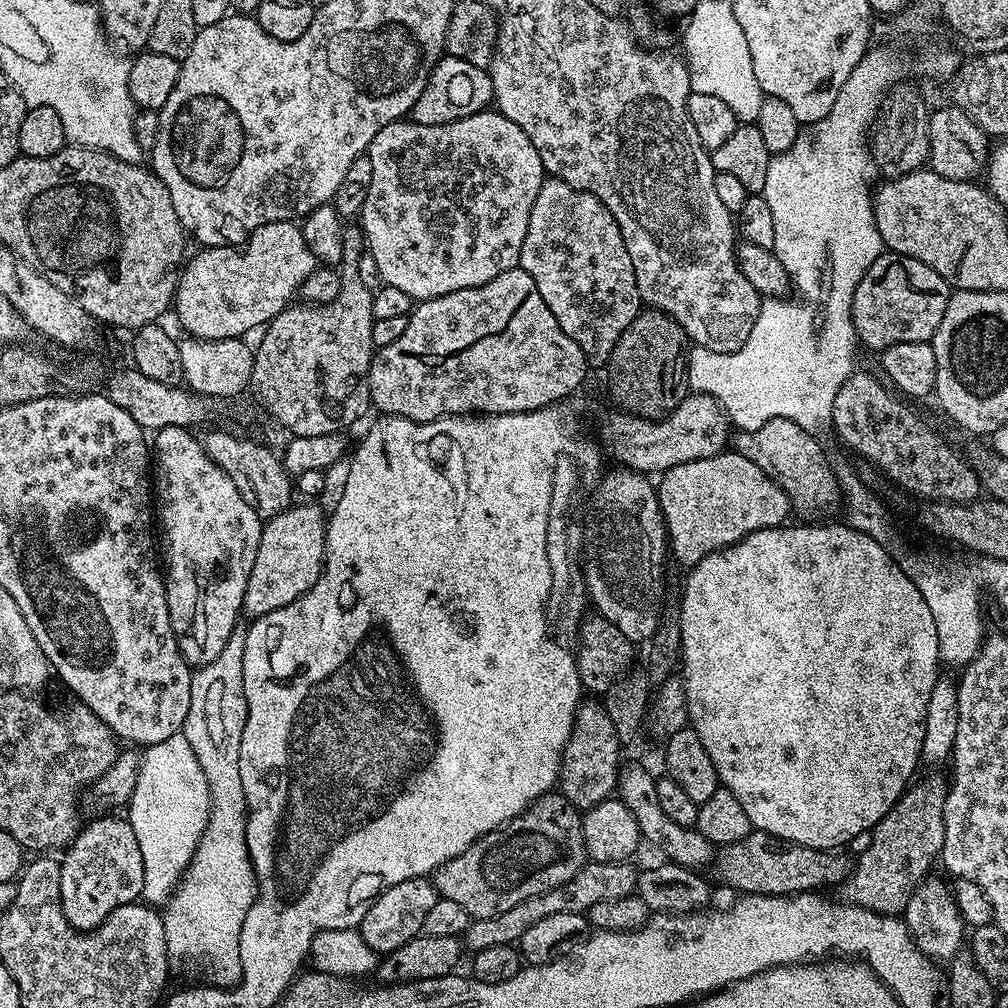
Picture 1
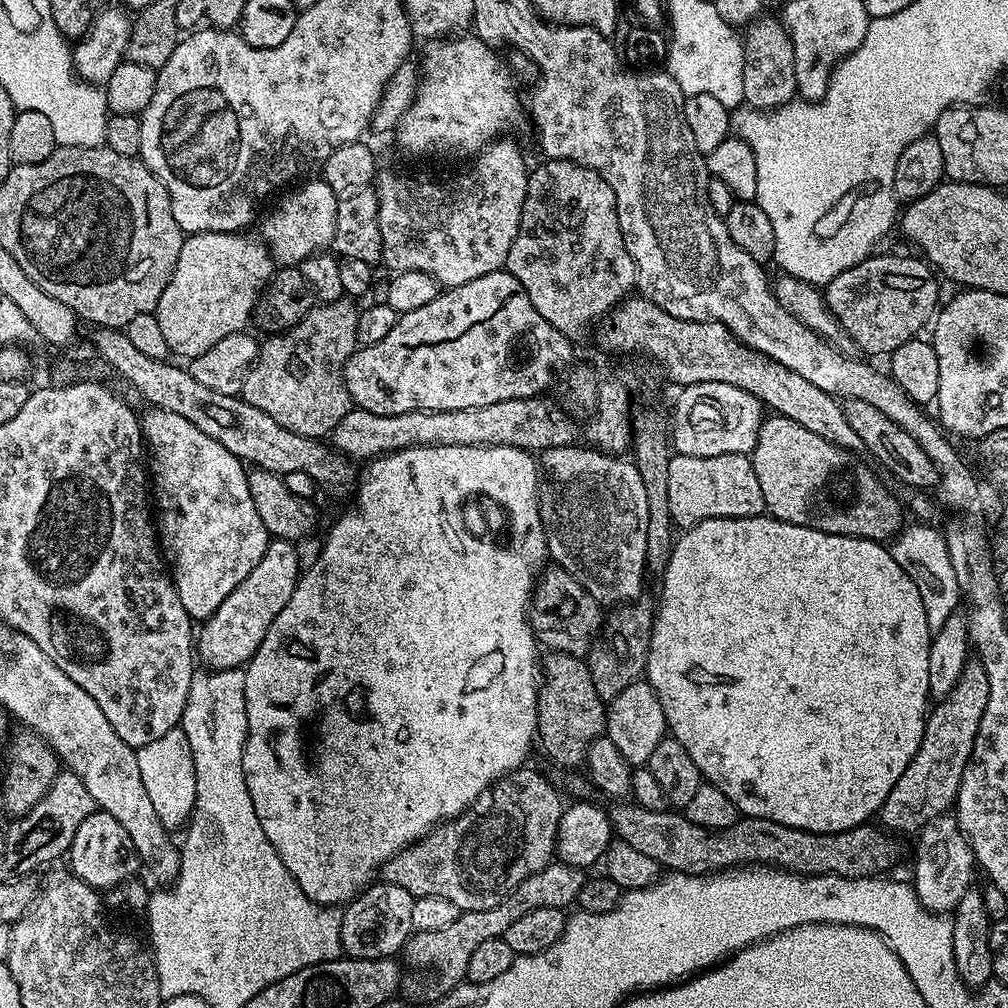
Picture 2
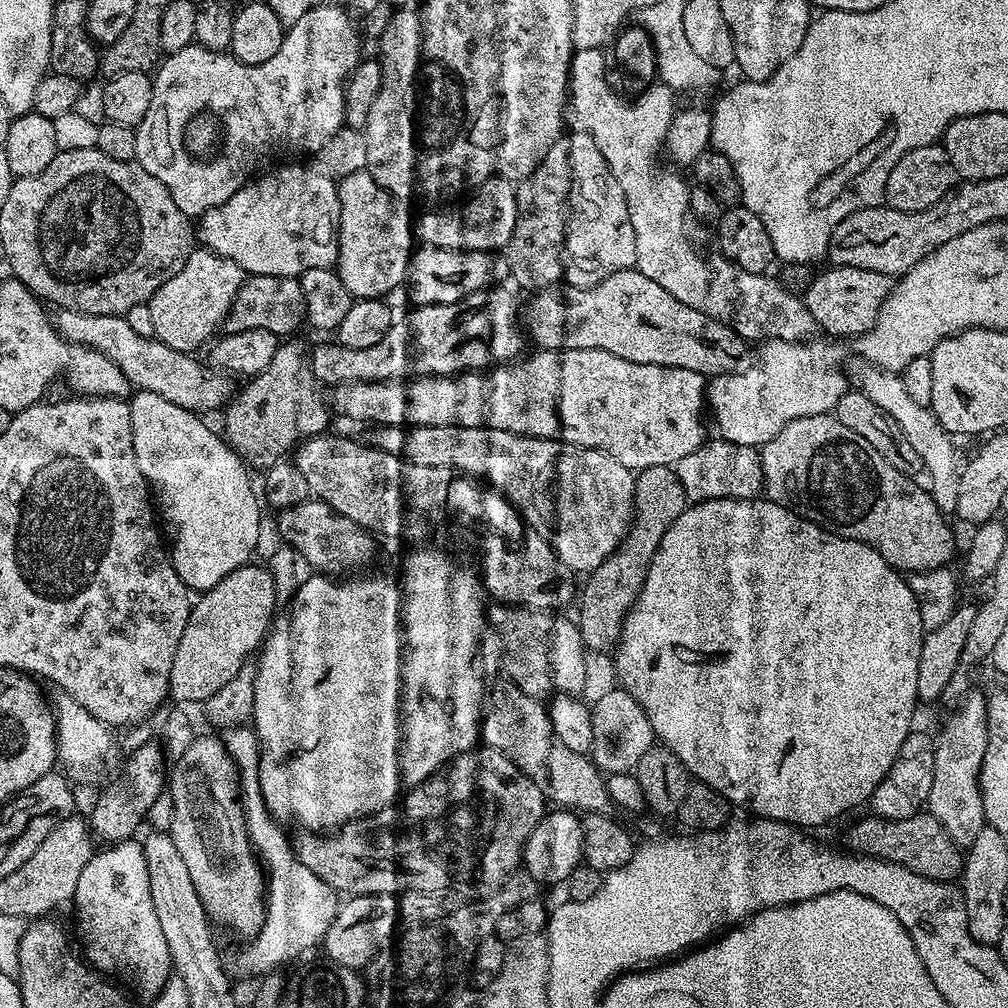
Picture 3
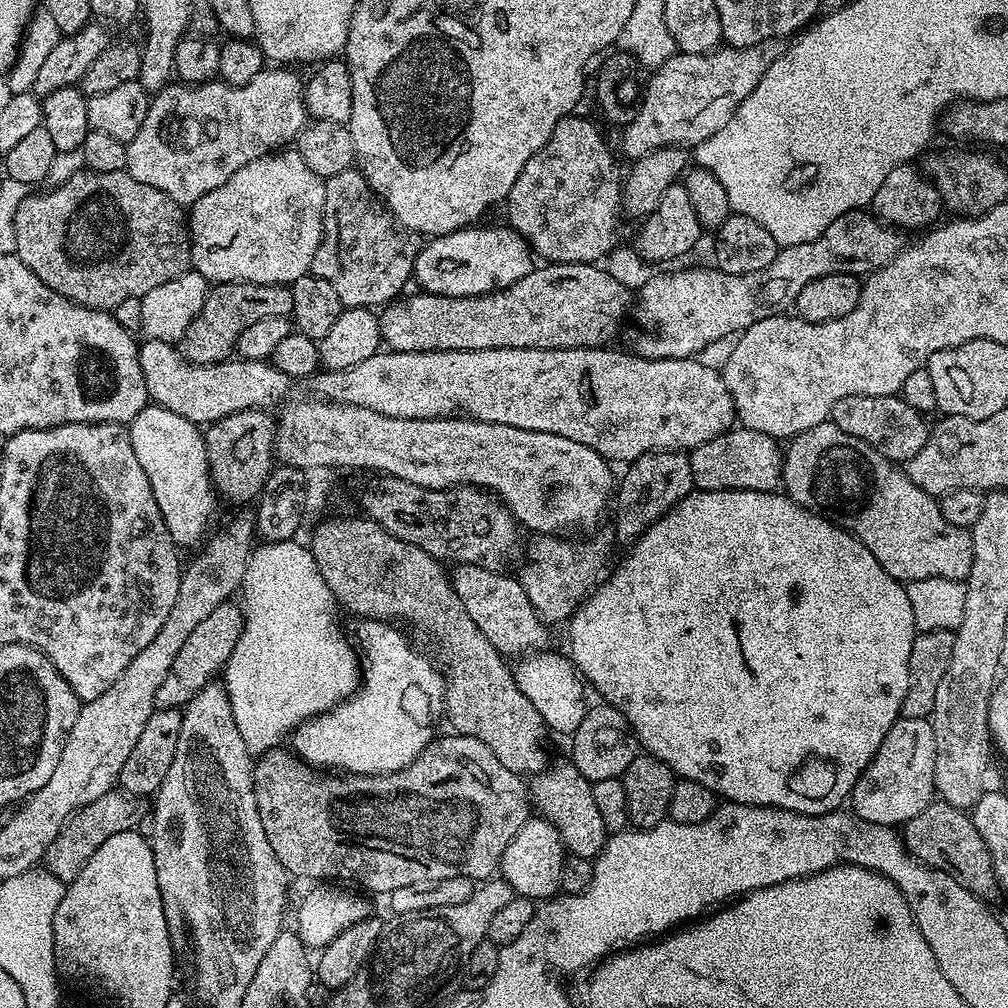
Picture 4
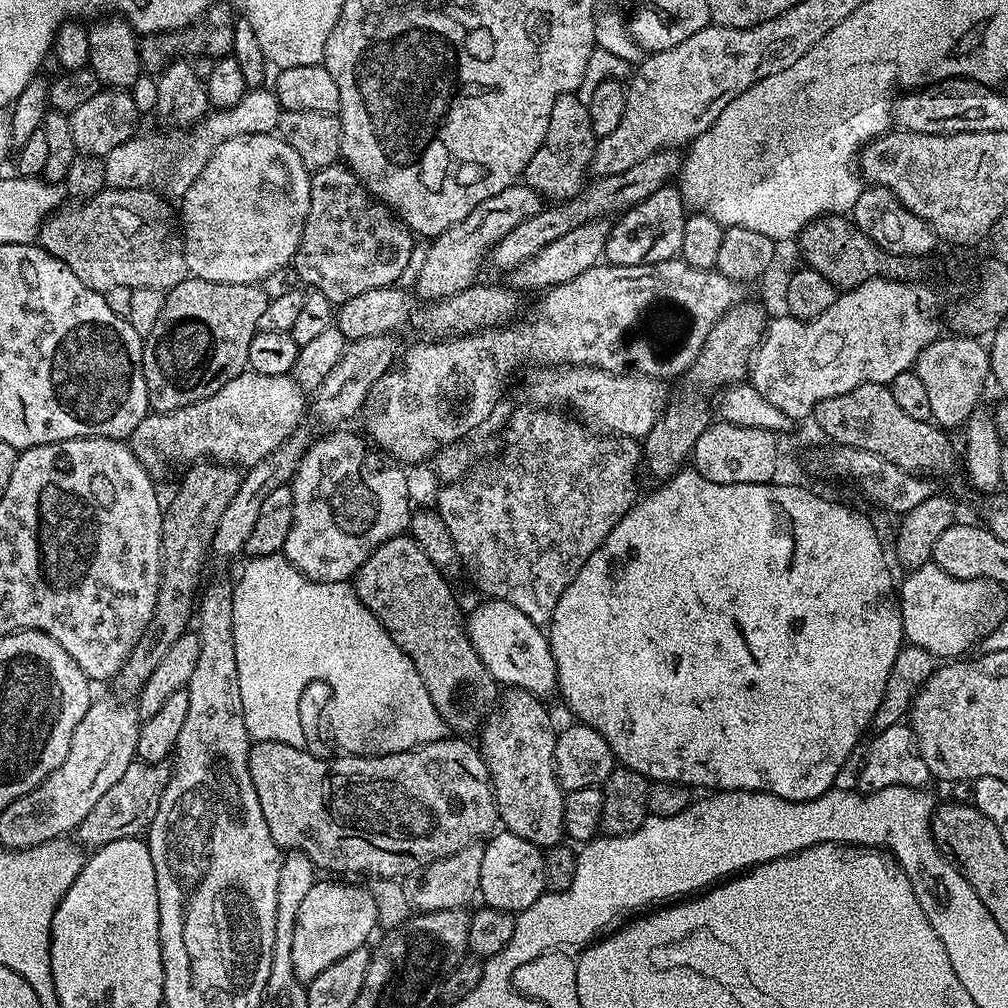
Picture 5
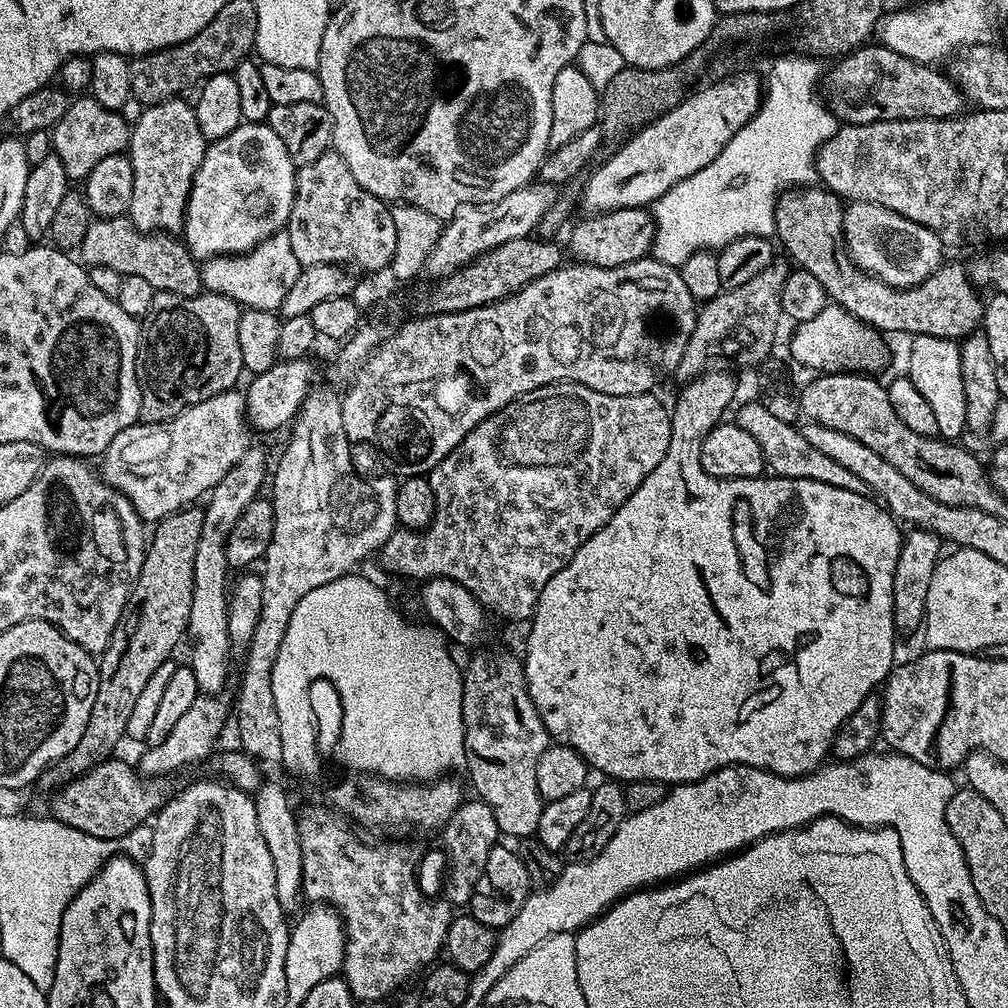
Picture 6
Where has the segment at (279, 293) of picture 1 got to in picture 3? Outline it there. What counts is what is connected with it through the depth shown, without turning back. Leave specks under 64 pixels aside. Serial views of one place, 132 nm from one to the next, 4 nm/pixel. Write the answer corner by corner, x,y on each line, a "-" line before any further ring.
203,246
197,247
190,258
186,258
186,266
182,266
174,278
162,282
162,286
158,286
148,301
155,339
170,346
170,350
179,352
192,354
197,351
195,348
203,349
221,331
224,319
228,317
230,306
245,279
246,273
240,269
238,262
215,256

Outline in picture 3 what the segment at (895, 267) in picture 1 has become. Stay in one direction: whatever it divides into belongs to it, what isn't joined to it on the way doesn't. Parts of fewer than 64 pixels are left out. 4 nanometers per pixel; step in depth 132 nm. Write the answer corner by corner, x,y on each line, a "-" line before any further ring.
825,267
821,276
816,276
802,292
806,310
814,318
817,329
829,332
832,336
849,336
855,338
869,332
874,326
878,314
882,310
882,302
892,292
893,277
878,274
874,270
858,270
857,268

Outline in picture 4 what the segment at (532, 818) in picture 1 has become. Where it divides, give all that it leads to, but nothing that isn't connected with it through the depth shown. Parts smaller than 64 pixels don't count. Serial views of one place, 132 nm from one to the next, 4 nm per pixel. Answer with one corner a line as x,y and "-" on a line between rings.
459,734
437,735
431,744
418,754
414,762
397,772
378,774
377,776
354,776
351,774
321,774
305,764
295,752
285,750
277,746
269,748
255,761
252,770
252,781
254,782
254,802
258,806
258,818
262,818
262,830
266,830
266,842
270,842
270,850
282,862
284,871
289,877
305,876
310,882
344,882
349,880
349,885
359,886
361,889
369,888
372,892
384,892
390,894
394,890
402,890
402,886
427,886
437,884
446,878
458,878
465,876
466,879
479,882
497,875
502,854
506,854
506,846
510,846
514,834
522,830
522,826
530,819
530,797
523,780
517,773
506,770
498,758
494,758
494,750
486,746
486,742
478,742
473,736
462,736

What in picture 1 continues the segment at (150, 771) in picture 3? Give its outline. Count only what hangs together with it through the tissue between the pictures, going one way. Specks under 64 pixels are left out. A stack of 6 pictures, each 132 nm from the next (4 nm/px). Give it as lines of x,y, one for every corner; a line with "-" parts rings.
100,814
97,817
97,820
89,824
87,821
81,827
60,860
60,905
66,914
66,922
80,932
91,932
114,910
118,910
118,906
139,901
144,890
142,850
127,819
120,817
119,820
116,814

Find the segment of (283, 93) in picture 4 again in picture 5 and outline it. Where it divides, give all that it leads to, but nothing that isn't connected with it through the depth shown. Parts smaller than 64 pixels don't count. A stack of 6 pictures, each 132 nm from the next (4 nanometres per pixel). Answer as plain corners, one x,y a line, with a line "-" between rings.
249,90
234,107
227,110
212,110
205,115
199,124
185,131
179,141
168,136
144,136
137,134
132,139
122,142
122,146
114,146
110,154
103,157
104,182
110,188
146,188
149,187
159,172
164,172
164,184
168,187
167,195
183,197
186,190
194,182
194,178
202,172
208,159
214,154
222,142
233,140
236,136
258,136
272,134
277,131
281,107
271,91

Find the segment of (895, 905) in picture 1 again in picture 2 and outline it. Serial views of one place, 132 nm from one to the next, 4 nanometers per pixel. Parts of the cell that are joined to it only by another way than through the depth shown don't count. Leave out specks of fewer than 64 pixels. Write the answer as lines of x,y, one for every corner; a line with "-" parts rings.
969,658
957,685
936,704
937,708
935,705
929,711
924,721
922,742
914,758
910,758
910,766
902,770
902,778
883,803
878,816
889,831
917,833
955,805
962,774
966,770
966,762
970,762
974,738
978,738
978,726
982,722
982,714
986,714
989,698
990,678
986,678
986,670
979,658

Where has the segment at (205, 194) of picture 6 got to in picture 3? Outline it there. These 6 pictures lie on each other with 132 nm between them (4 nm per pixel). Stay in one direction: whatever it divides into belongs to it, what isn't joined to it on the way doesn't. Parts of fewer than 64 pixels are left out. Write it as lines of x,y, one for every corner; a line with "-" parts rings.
284,162
281,168
276,168
273,172
257,175
255,178
247,181
222,206
214,206
198,220
198,240
203,247
210,249
215,256
230,258
230,262
238,262
240,269
248,276
294,276
299,278
306,270
315,268
332,268
339,258
339,196
336,193
337,181
331,180
319,167
307,168
300,162

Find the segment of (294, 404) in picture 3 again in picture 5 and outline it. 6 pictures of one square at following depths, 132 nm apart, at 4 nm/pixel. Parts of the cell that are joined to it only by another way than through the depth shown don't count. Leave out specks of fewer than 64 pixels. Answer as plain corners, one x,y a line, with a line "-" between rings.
197,462
185,472
188,473
185,474
180,489
173,494
169,504
167,501
166,507
163,509
164,521
160,539
160,589
152,621
146,626
142,638
138,638
134,650
130,650
123,666
114,677
114,685
116,684
117,690
125,692
129,698
135,697
142,690
142,686
146,686
146,678
150,678
150,674
154,674
154,666
158,666
158,662
162,662
166,650
170,650
170,646
174,646
174,642
178,642
178,638
189,627
188,615
191,612
193,615
194,612
194,597
197,595
196,583
200,580
200,566
204,562
204,554
209,553
212,539
218,530
218,521
222,519
226,506
230,506
230,498
234,498
234,494
238,494
238,486
242,479
241,473
235,467
211,462

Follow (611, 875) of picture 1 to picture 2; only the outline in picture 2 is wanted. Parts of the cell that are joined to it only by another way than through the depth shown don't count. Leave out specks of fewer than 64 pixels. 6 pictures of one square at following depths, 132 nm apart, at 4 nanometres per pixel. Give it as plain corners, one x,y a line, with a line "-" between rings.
563,862
547,864
538,874
530,874
530,878
522,881
507,900
490,910
477,912
461,912
459,918
444,932
430,930
429,932
413,931
402,949
402,964
406,971
402,976
403,999
420,1004
435,1005
450,990
465,983
466,966
478,942
487,942
489,938
498,938
506,934
511,926
522,914
530,914
530,910
539,908
571,909
576,904
578,894
582,890
586,879
585,869
571,868

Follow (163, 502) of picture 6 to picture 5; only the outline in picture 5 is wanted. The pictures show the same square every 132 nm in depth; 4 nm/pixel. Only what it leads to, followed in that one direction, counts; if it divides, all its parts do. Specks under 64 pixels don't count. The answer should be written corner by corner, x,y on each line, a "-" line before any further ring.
251,370
241,372
238,378
230,378
218,394
210,394
202,402
182,406
173,412
152,412
132,431
130,447
132,453
140,459
141,464
184,464
191,466
197,462
227,464
229,466
251,466
266,458
284,440
292,440
292,431
306,416
306,396
296,385
291,375
267,376

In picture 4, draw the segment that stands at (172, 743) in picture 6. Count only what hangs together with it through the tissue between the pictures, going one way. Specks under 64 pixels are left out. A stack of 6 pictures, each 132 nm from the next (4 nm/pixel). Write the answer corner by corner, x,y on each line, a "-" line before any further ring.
113,790
102,794
102,798
90,802
82,810
78,810
66,821
58,838
54,838
54,842
48,847
47,871
53,872
58,879
65,882
78,878
82,866
86,866
86,862
90,862
94,850
98,850
98,846
102,846
102,842
106,842
106,838
114,838
114,834
139,829
143,820
145,823
146,808
144,812
144,808
140,804
143,804
141,797
130,796
123,790

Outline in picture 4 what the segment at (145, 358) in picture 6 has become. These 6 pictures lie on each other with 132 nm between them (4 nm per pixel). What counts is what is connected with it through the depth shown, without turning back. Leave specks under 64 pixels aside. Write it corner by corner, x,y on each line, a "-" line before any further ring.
217,284
205,295
202,310
178,341
178,351
191,364
221,364
235,353
238,334
246,326
258,318
291,317
293,306
292,290
286,284

